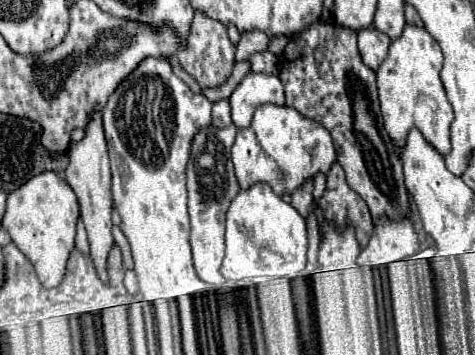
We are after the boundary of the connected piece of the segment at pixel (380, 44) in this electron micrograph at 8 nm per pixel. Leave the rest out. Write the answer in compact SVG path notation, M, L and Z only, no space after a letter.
M364 28L358 32L358 50L362 54L362 60L368 68L378 70L380 62L386 58L390 46L390 38L374 28Z

